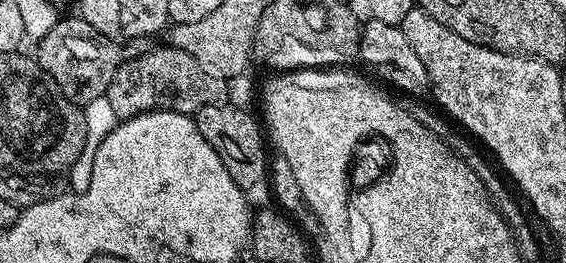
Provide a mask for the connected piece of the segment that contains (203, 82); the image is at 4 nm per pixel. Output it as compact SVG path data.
M162 46L142 51L140 56L126 59L115 70L115 78L111 78L111 86L107 93L111 102L111 110L121 120L129 120L144 112L156 112L165 109L171 112L195 114L203 106L218 103L222 85L191 54L183 54L183 50Z

